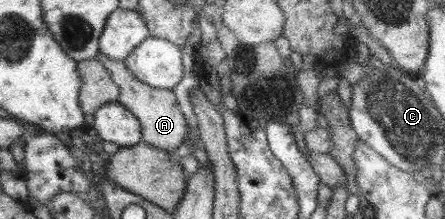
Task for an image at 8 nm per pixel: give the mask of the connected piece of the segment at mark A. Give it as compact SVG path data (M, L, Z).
M101 53L98 58L111 70L115 81L121 86L122 96L120 102L133 111L135 115L138 115L142 121L144 141L147 144L173 154L175 149L179 149L181 145L187 143L190 131L189 123L187 123L185 113L181 111L181 103L179 103L179 99L177 99L177 95L173 90L159 89L145 81L141 81L141 79L135 77L135 73L131 71L126 62L111 59L105 53Z

